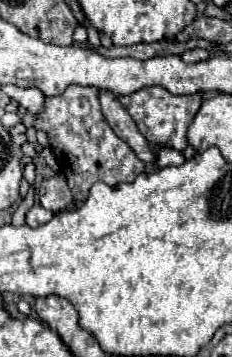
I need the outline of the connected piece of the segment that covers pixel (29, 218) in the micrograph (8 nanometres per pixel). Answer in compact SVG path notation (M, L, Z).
M34 204L28 212L26 212L26 224L28 226L32 226L32 228L36 228L36 226L40 226L40 224L46 224L46 222L50 222L52 220L52 212L50 210L46 210L46 208L42 208L40 204Z

